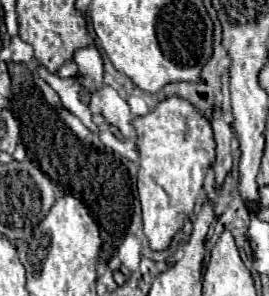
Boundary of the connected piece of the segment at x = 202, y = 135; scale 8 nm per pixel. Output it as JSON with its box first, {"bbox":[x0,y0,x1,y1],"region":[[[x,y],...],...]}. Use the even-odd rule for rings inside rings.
{"bbox":[134,96,216,250],"region":[[[178,96],[158,102],[152,112],[134,120],[134,128],[140,150],[138,195],[142,204],[143,231],[152,250],[166,250],[194,212],[204,176],[216,156],[214,134],[210,122],[200,116],[190,102]]]}

